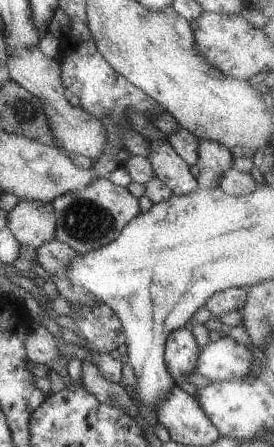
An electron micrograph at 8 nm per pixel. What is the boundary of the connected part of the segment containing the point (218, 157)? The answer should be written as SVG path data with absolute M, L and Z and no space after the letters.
M198 141L198 178L199 187L218 188L218 179L224 175L226 169L233 167L233 156L230 150L214 141Z

